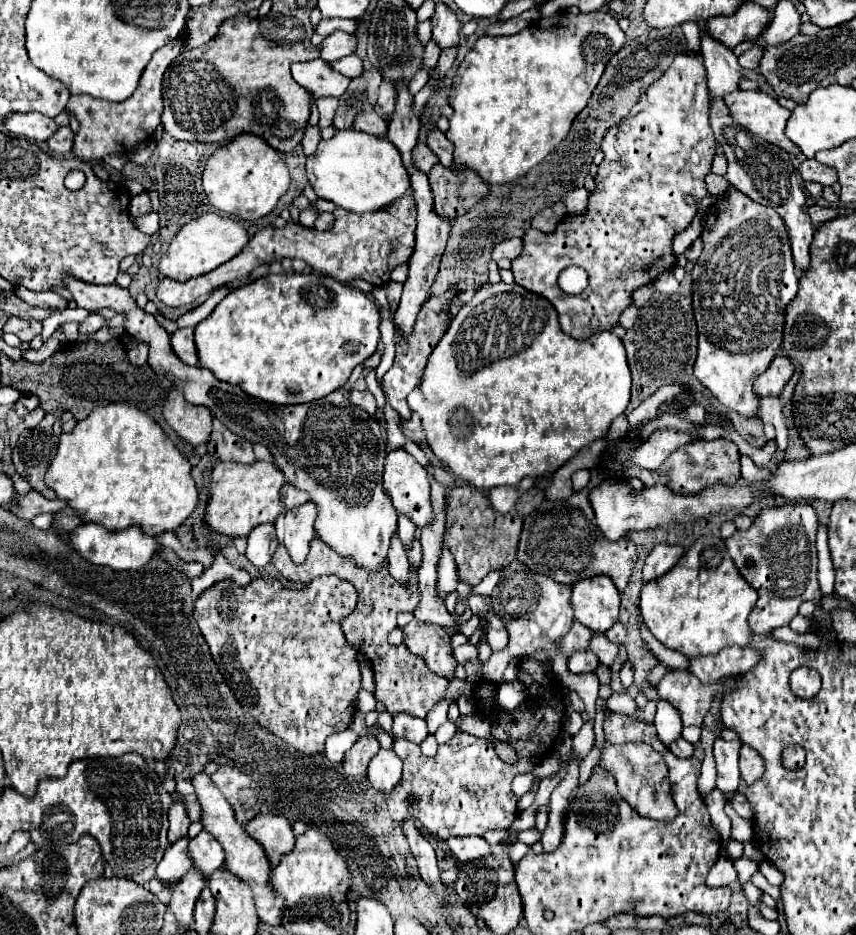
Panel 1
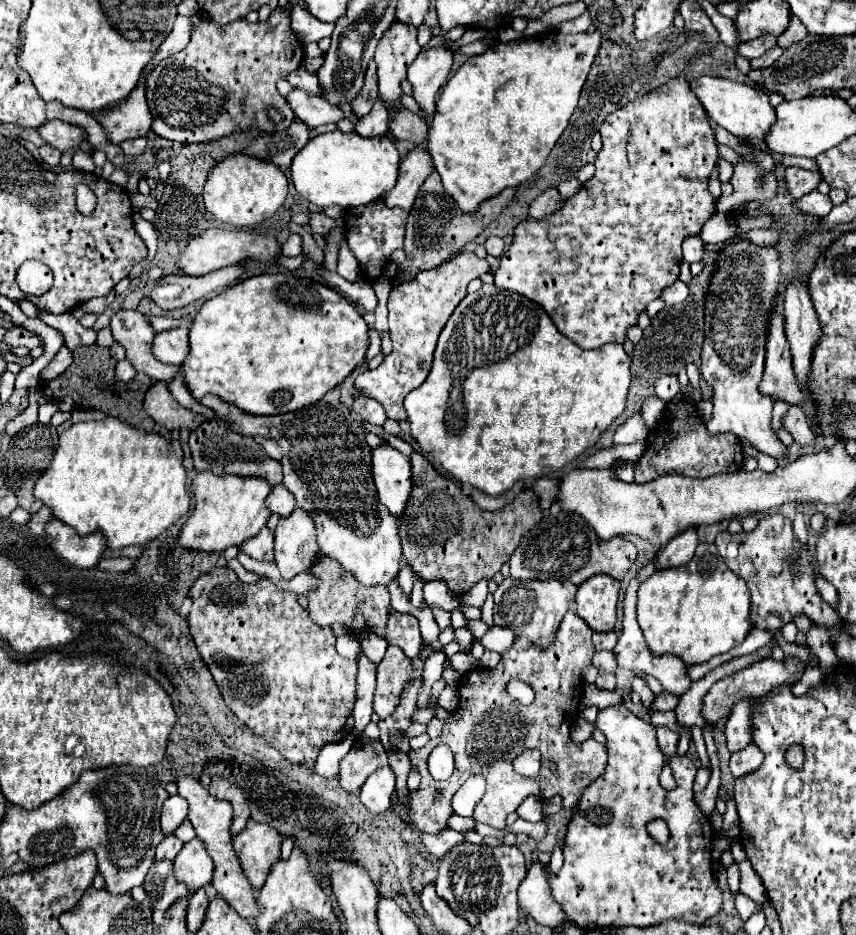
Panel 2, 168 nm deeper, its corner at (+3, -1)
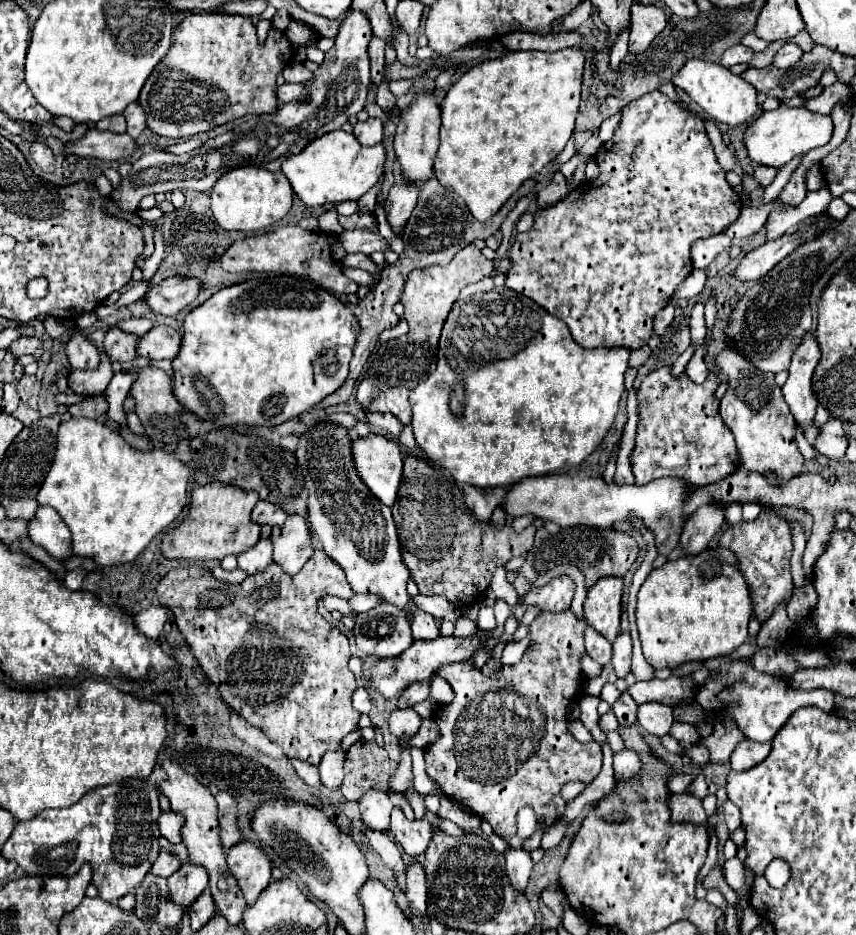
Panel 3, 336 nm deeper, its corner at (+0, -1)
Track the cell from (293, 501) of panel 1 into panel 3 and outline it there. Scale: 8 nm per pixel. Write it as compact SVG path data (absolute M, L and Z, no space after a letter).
M257 502L251 514L251 520L255 524L269 524L269 526L279 526L283 524L287 518L287 514L283 510L279 510L277 506L271 506L269 502Z

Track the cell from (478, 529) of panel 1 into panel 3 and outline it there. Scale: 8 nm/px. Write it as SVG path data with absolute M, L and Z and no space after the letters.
M415 456L405 458L399 494L391 512L403 562L417 582L419 594L445 596L457 608L473 604L489 588L495 568L525 554L535 538L535 526L515 532L511 526L495 528L489 522L479 522L475 514L463 506L461 490L453 478Z

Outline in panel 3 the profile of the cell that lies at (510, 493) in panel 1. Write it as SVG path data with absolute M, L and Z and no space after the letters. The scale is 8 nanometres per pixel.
M465 486L463 488L463 500L467 504L467 508L481 520L489 520L493 510L503 502L503 496L505 496L505 488L497 486L497 488L491 488L491 490L479 490L475 486Z

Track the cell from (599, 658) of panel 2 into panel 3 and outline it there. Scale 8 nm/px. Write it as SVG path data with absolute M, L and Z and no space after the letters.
M629 632L619 634L617 640L613 642L613 662L611 662L619 678L625 678L631 670L631 650L633 650L631 634Z

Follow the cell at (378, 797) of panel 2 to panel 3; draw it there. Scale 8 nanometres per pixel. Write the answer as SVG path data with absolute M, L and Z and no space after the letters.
M369 790L361 800L359 800L359 812L361 820L367 828L371 830L381 830L385 832L389 826L389 816L391 816L393 804L387 796L387 792L381 790Z

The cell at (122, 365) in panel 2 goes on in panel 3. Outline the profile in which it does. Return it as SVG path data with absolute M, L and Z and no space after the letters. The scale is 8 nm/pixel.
M121 372L121 374L113 376L113 380L109 382L107 390L103 392L105 400L109 402L107 416L111 420L115 420L117 424L121 424L123 428L127 428L127 420L125 420L125 412L123 412L123 402L127 398L127 392L129 392L129 388L131 388L133 382L135 382L135 374Z

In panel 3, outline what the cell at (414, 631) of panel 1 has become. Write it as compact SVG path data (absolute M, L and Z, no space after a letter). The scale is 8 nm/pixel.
M387 604L357 614L351 632L357 648L367 656L377 658L401 654L413 642L403 610Z

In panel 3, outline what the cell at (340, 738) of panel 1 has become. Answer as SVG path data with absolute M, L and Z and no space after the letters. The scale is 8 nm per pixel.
M331 752L323 756L323 762L319 764L319 774L321 774L321 784L325 788L339 788L343 782L343 762L345 754L343 752Z

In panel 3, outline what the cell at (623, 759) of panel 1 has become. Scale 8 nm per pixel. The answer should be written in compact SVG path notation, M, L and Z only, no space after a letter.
M571 610L559 612L559 614L541 612L539 618L531 624L531 632L529 632L529 638L533 640L533 648L529 648L529 650L525 652L525 656L521 658L521 662L517 662L517 664L513 664L513 666L503 666L503 668L501 668L497 674L493 674L493 676L481 674L481 670L477 670L477 666L473 664L473 660L465 660L465 662L457 662L457 664L447 664L447 666L441 666L441 668L437 670L437 674L451 684L455 696L453 696L453 700L451 700L449 704L439 706L439 708L435 710L435 714L433 714L433 720L437 722L437 728L439 728L439 738L437 738L433 744L429 744L427 750L425 750L425 752L427 752L427 774L429 774L431 780L435 780L435 782L441 786L441 792L443 792L445 796L449 796L451 800L461 802L461 804L465 804L467 808L471 808L479 818L487 820L487 822L493 826L493 830L499 832L499 834L509 834L509 836L517 834L517 820L515 820L515 818L517 818L517 812L519 812L519 808L523 808L523 806L531 806L531 808L535 810L537 830L535 830L535 834L533 834L531 838L527 838L527 840L523 842L523 848L525 848L527 852L537 850L537 848L541 846L543 832L545 832L551 824L555 824L557 820L563 818L563 810L565 810L565 800L561 798L561 788L563 788L563 784L567 784L567 782L571 782L571 780L581 780L581 782L589 784L589 782L593 782L593 780L597 778L597 774L599 774L599 770L601 770L601 746L599 746L597 742L581 744L581 742L575 740L575 738L571 736L571 732L567 730L567 706L569 706L571 702L577 702L577 698L579 698L579 696L577 696L579 684L581 684L581 664L579 664L579 660L581 660L581 654L585 652L585 646L583 646L583 630L585 630L585 626L587 626L587 622L575 618L575 614L573 614Z

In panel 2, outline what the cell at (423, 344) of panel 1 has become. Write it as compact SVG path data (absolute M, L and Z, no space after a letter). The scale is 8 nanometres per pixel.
M460 254L458 258L440 264L438 268L420 272L414 280L396 284L388 298L388 324L390 324L390 340L394 350L376 370L364 370L358 374L354 386L362 396L378 400L388 418L398 422L406 420L404 396L424 384L430 366L432 354L440 336L440 330L446 326L454 308L466 296L466 286L470 280L486 274L490 270L486 260L480 260L476 254Z

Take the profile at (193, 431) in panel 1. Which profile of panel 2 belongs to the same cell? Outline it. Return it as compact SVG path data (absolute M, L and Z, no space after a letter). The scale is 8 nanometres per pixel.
M156 382L144 398L146 412L154 418L154 422L166 426L168 430L196 430L206 418L202 414L196 414L176 402L172 392L168 390L166 382Z

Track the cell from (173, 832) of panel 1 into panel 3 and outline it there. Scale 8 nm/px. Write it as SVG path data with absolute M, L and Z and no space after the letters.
M161 850L161 854L159 854L159 858L155 860L155 864L153 864L153 868L151 868L151 874L157 874L157 876L161 876L161 878L169 878L171 874L175 874L177 870L179 870L179 858L175 858L175 856L171 856L171 854L167 854L165 850Z

